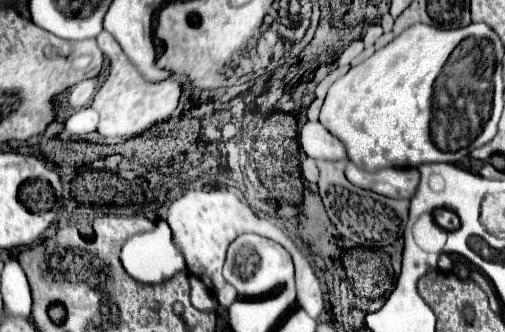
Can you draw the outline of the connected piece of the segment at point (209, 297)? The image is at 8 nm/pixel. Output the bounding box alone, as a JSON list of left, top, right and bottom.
[189,275,218,314]

